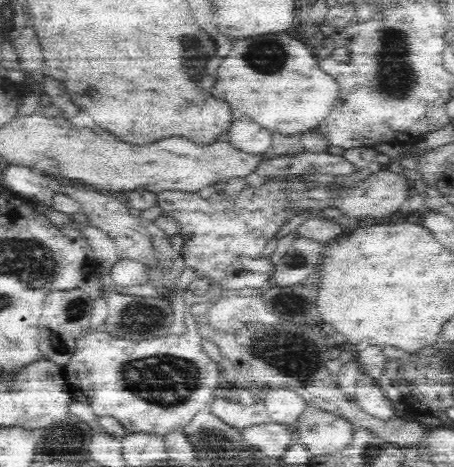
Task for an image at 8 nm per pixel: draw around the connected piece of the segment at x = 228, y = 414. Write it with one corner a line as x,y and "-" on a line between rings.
219,394
211,406
211,411
222,422
237,428
239,431
270,423
270,418
268,418
266,409
260,400
254,404
243,405
238,402
231,402

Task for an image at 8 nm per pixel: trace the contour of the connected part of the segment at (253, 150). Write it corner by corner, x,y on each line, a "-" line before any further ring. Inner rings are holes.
248,118
232,120
226,134
228,134
228,143
236,150
261,156
272,151
272,133
266,128
260,128
256,122

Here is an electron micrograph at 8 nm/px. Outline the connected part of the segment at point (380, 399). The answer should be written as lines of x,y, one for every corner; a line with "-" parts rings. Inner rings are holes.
360,373
356,382
355,398
361,409
378,418
390,418
393,414
389,398
380,390
378,381
371,376

